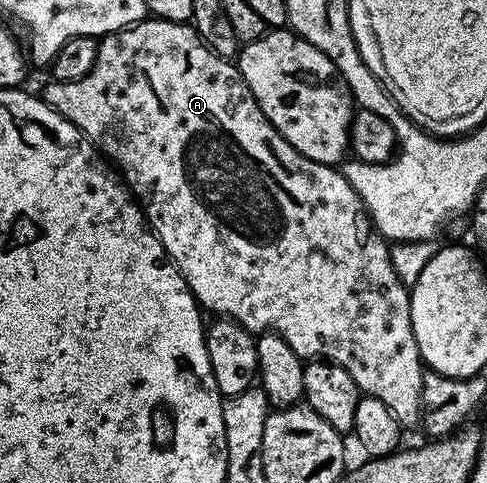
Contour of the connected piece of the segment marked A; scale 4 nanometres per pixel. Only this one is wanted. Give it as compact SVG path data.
M152 16L136 23L135 26L125 26L113 34L103 35L99 44L98 60L94 60L94 68L90 68L86 76L73 82L49 81L48 87L42 91L42 97L50 108L54 108L63 118L73 122L105 159L124 169L123 181L138 199L140 209L144 211L153 234L159 238L164 246L165 255L192 289L197 303L205 311L213 310L213 315L227 316L239 326L245 326L247 330L268 331L282 336L301 360L320 359L337 362L339 366L346 368L346 372L350 372L361 395L382 400L382 404L386 404L386 408L390 408L393 416L400 421L401 427L419 427L422 422L426 370L422 365L418 344L415 342L414 328L411 327L410 290L402 284L402 280L398 280L389 243L376 233L367 210L360 203L358 192L354 192L354 188L344 179L343 173L336 166L315 162L295 150L278 133L274 124L266 120L262 108L258 108L239 69L229 59L218 57L191 25L166 22L163 18Z

